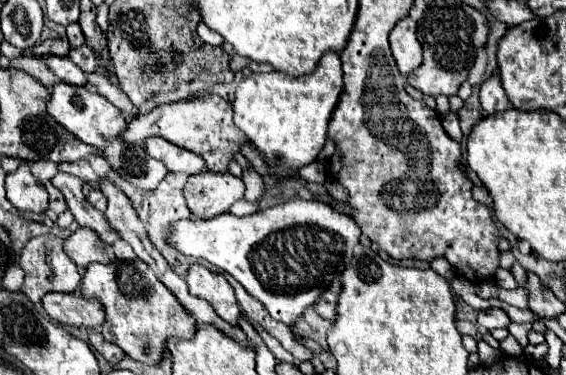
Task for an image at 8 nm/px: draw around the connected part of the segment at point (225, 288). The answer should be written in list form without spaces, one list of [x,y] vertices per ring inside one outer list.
[[[192,264],[188,268],[186,284],[190,294],[208,300],[222,320],[226,320],[228,324],[236,324],[240,316],[240,306],[236,302],[232,286],[220,272],[214,272],[200,264]]]

